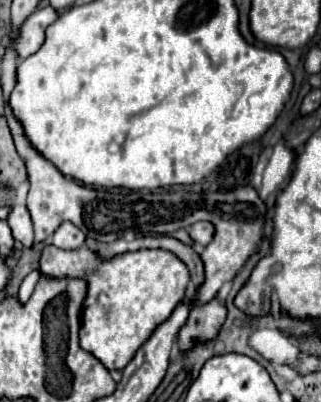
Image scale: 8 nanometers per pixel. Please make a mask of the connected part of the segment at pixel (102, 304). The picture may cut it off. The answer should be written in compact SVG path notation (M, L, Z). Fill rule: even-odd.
M45 245L39 259L39 273L45 279L83 279L87 283L87 297L83 303L83 317L79 329L81 349L97 357L109 371L121 371L135 355L135 351L147 341L159 323L163 323L171 311L183 301L189 283L189 271L181 259L163 249L139 249L115 255L111 259L101 259L93 249L81 247L79 251L63 251L55 245Z

